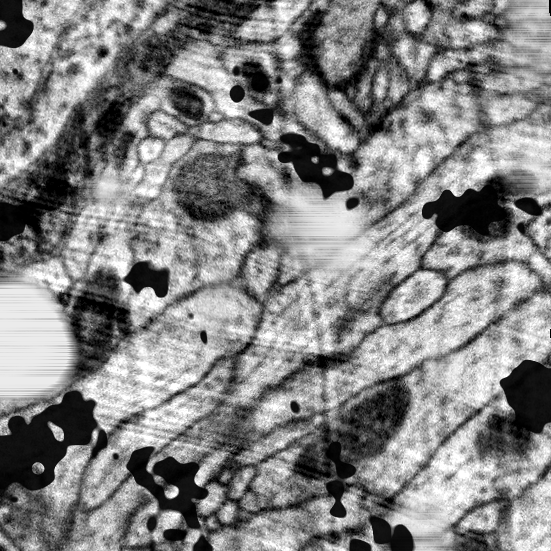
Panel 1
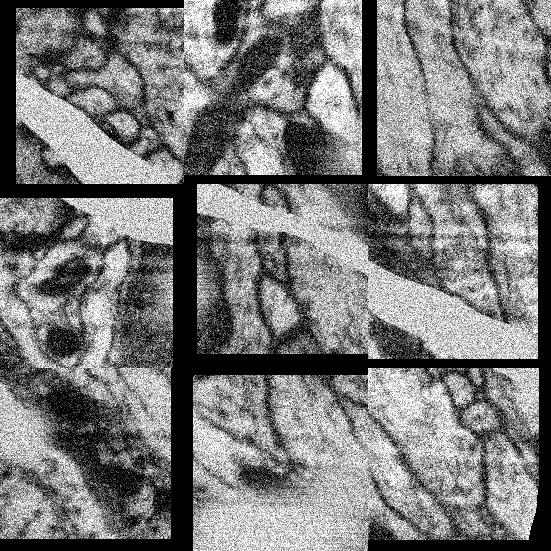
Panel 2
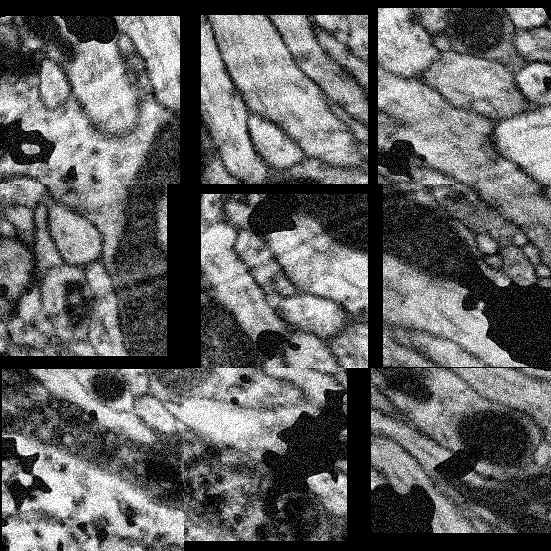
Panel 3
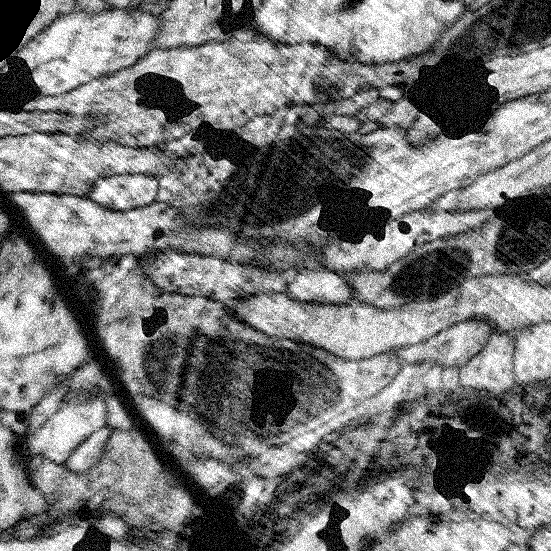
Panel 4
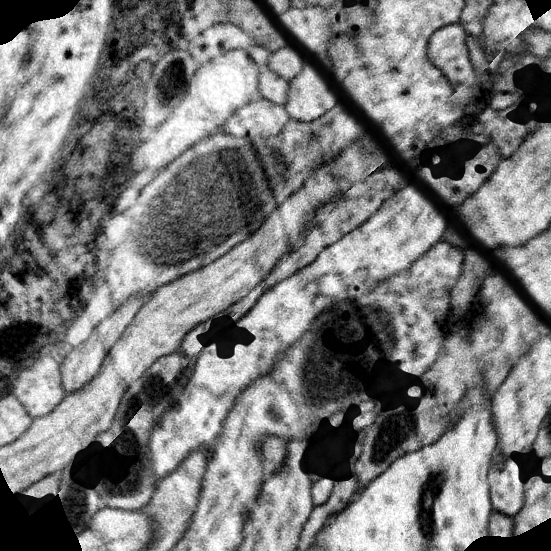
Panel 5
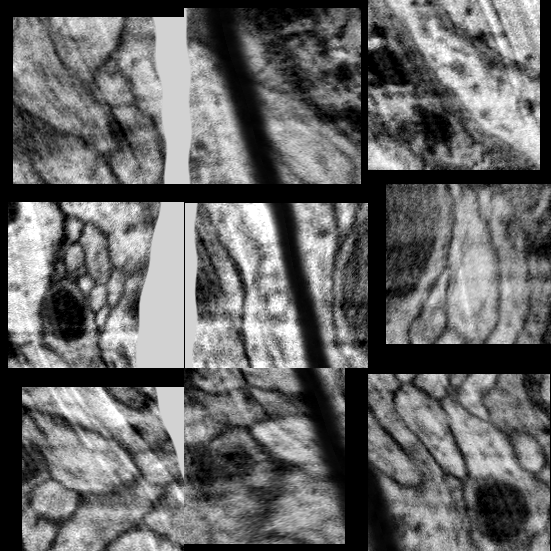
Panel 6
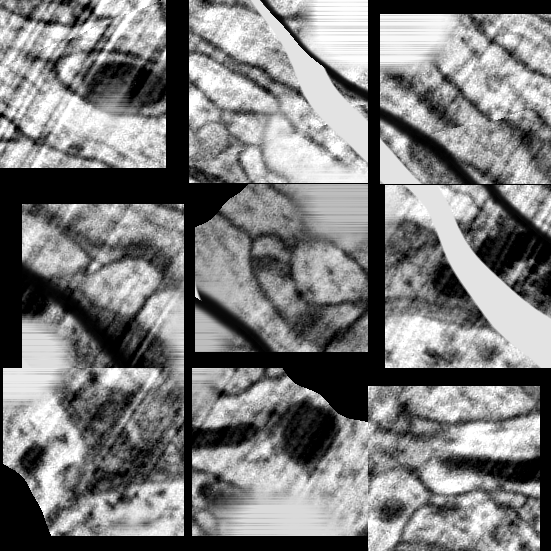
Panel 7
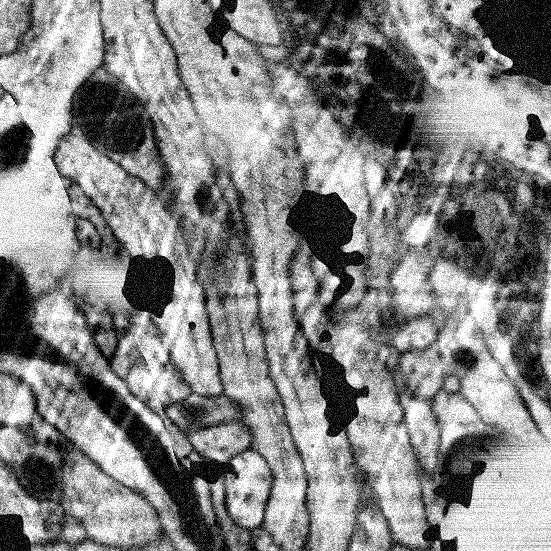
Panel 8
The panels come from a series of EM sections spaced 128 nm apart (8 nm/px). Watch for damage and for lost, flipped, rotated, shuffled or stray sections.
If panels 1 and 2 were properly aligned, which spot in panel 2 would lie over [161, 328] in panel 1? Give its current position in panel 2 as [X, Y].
[292, 434]

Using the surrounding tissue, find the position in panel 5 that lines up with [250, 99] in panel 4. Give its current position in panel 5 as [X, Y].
[438, 377]

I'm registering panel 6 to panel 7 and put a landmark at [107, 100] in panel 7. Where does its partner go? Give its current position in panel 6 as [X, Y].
[157, 137]

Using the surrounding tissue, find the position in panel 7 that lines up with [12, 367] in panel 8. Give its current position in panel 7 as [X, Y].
[244, 403]

